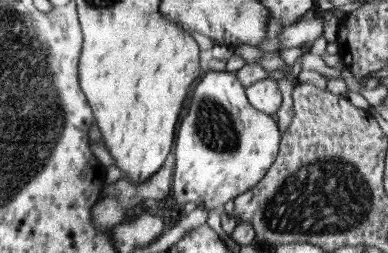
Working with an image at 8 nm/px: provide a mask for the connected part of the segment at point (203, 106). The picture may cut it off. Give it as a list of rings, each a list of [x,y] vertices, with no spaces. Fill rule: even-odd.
[[[209,71],[195,85],[189,109],[179,123],[174,138],[175,169],[172,177],[173,197],[178,203],[195,203],[205,209],[220,209],[239,194],[255,187],[267,173],[280,149],[281,131],[268,113],[250,105],[245,88],[233,72]]]

